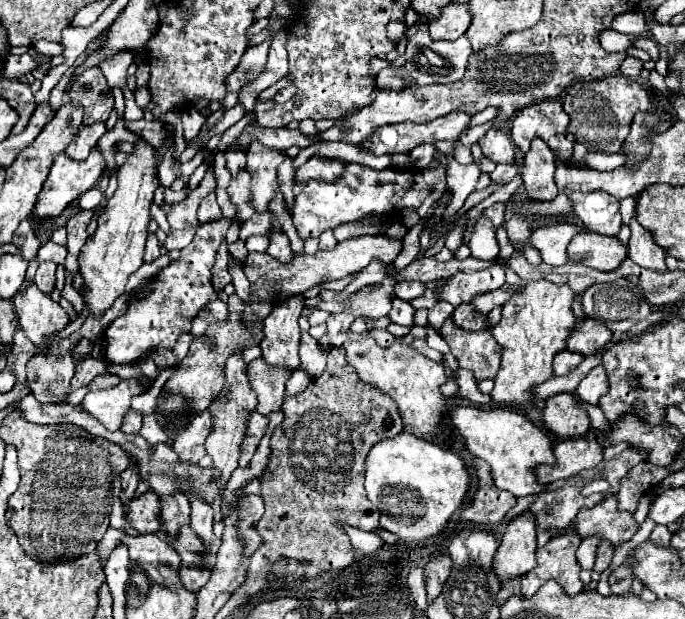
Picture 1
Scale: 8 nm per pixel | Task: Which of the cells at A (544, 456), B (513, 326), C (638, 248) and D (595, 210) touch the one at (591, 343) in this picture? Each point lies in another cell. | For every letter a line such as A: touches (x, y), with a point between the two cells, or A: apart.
A: apart
B: touches (569, 335)
C: apart
D: apart

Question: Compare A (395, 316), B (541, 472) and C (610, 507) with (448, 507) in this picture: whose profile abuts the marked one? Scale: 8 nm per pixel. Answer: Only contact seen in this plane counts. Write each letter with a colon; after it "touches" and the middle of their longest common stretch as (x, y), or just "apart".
A: apart
B: apart
C: apart

